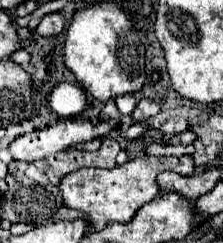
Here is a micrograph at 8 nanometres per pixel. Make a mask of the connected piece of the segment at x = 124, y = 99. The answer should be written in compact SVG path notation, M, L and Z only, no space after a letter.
M121 95L121 97L115 99L115 105L119 107L121 115L127 117L127 115L131 115L133 109L137 107L137 99L135 99L135 95Z

